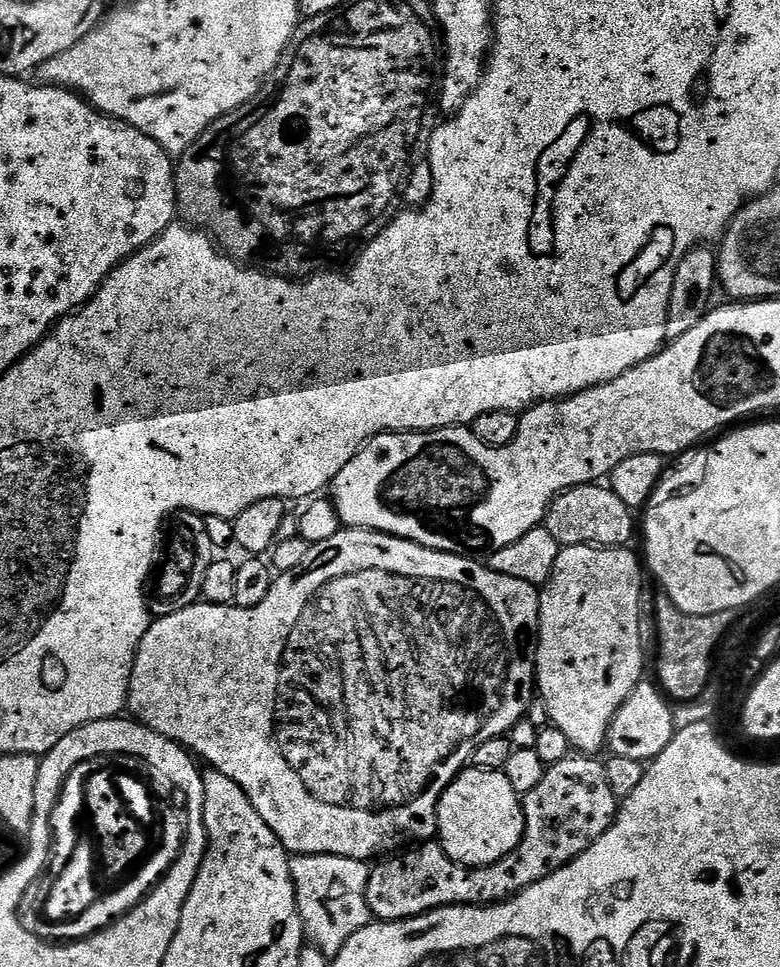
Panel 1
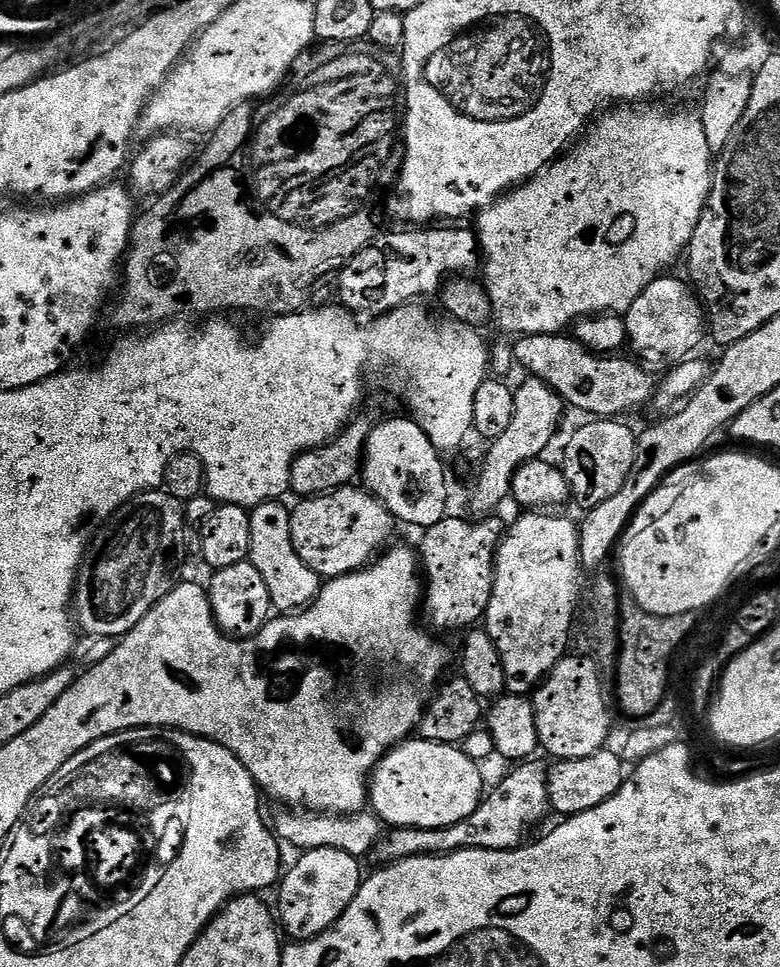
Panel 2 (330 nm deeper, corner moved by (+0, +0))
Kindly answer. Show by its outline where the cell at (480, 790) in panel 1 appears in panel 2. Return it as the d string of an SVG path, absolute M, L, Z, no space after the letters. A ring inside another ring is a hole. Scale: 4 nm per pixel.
M409 738L396 745L376 765L370 777L370 808L392 828L449 828L474 814L486 795L481 765L465 754L463 747L439 744L423 738Z

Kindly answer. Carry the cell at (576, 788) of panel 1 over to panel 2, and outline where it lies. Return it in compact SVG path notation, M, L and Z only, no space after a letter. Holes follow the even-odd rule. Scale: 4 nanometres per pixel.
M520 762L515 765L516 768L496 789L489 791L484 799L480 801L478 810L470 814L462 822L458 822L449 828L392 828L385 831L372 848L371 859L380 861L381 865L390 864L394 860L405 860L411 856L423 856L425 854L447 854L457 852L460 848L481 848L482 850L502 850L511 852L513 848L519 848L529 839L528 831L535 824L540 824L544 820L544 815L550 809L550 772L535 762Z

